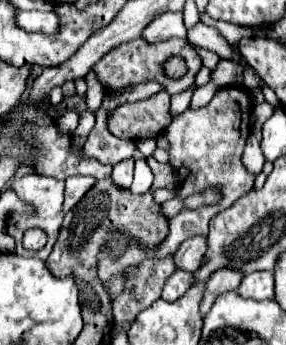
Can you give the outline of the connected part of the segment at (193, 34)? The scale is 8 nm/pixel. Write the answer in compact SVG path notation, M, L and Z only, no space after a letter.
M198 22L194 28L188 30L188 42L194 46L200 46L200 48L208 48L208 50L216 52L220 58L230 58L234 62L240 60L240 56L232 52L226 38L216 28L210 28L202 22Z

